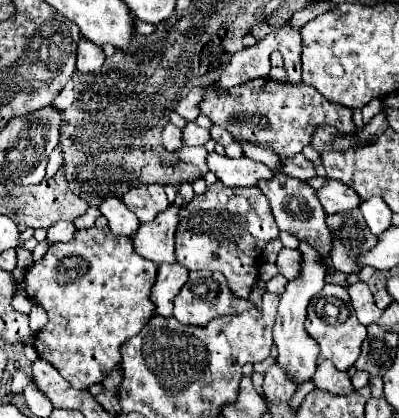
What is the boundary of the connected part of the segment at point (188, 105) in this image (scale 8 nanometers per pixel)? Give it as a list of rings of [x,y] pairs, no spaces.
[[[200,87],[192,89],[184,99],[178,101],[176,113],[180,117],[184,117],[186,121],[196,121],[196,117],[200,115],[200,101],[202,99],[204,99],[204,89],[200,89]]]

